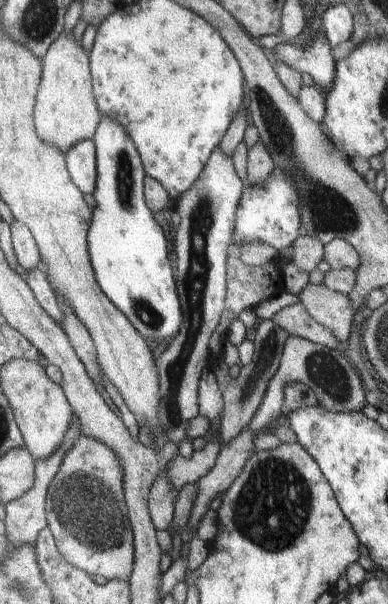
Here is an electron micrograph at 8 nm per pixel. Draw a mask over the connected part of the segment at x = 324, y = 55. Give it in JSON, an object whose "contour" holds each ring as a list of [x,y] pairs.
{"contour":[[[323,34],[311,46],[302,50],[286,43],[273,47],[275,60],[300,72],[310,74],[318,86],[329,89],[334,76],[334,60],[331,48]]]}

